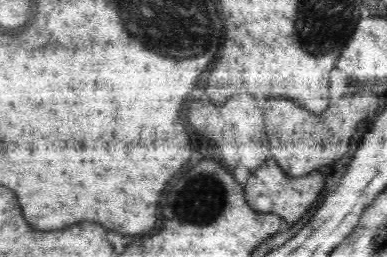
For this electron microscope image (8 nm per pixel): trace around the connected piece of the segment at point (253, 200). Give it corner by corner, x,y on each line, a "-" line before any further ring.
267,158
259,167
251,171
244,187
247,203
259,212
275,212
287,223
295,223
316,202
324,183
325,176
319,171
311,171
302,176
291,176
283,171
277,160

